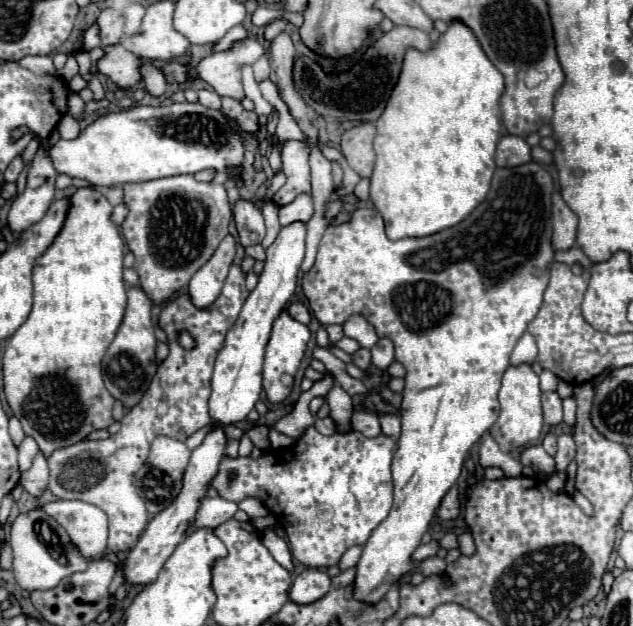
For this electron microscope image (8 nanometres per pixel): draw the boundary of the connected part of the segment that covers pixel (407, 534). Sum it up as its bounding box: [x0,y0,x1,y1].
[302,162,554,604]

